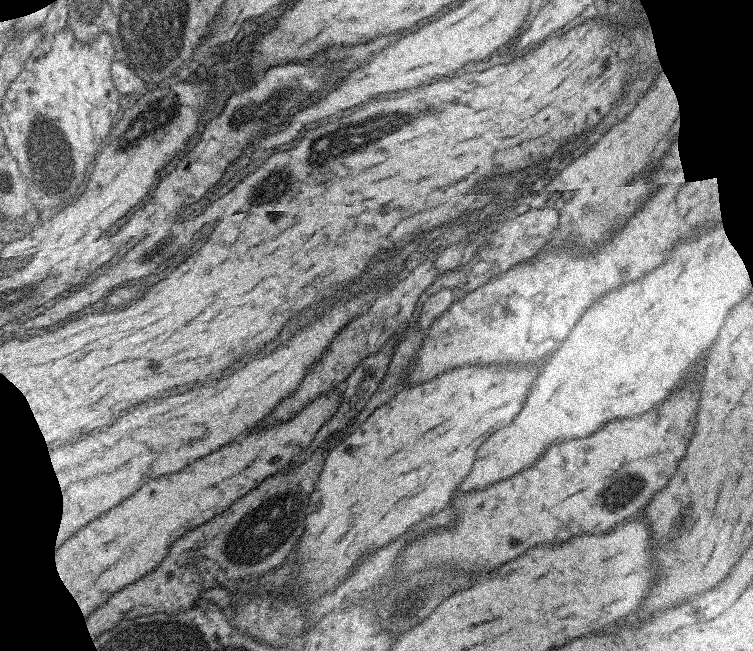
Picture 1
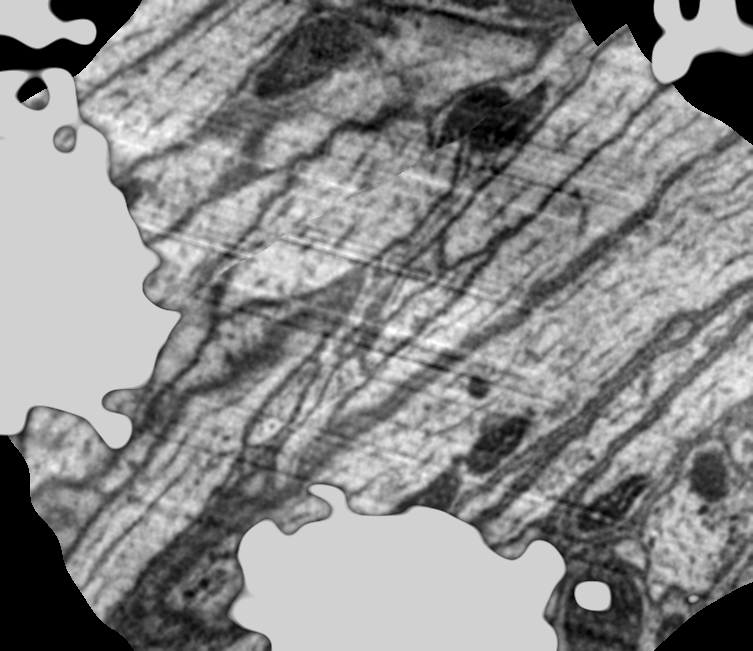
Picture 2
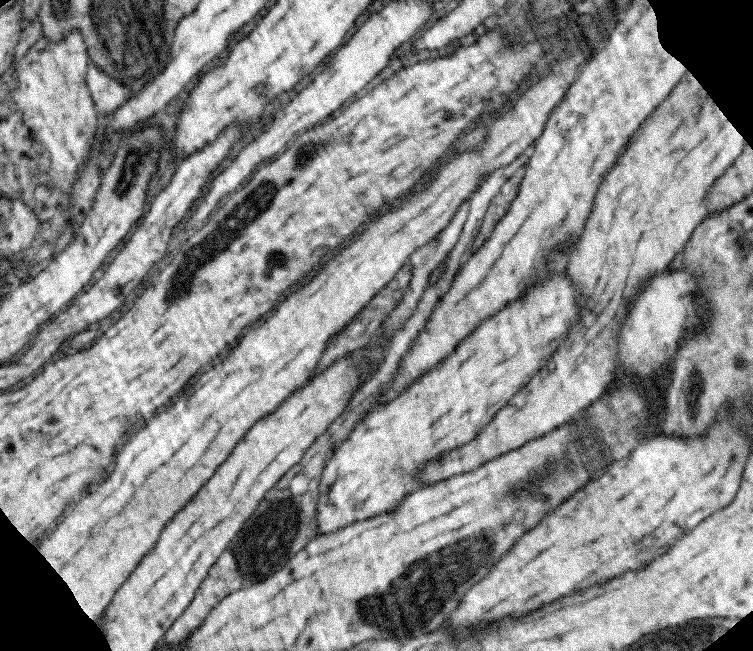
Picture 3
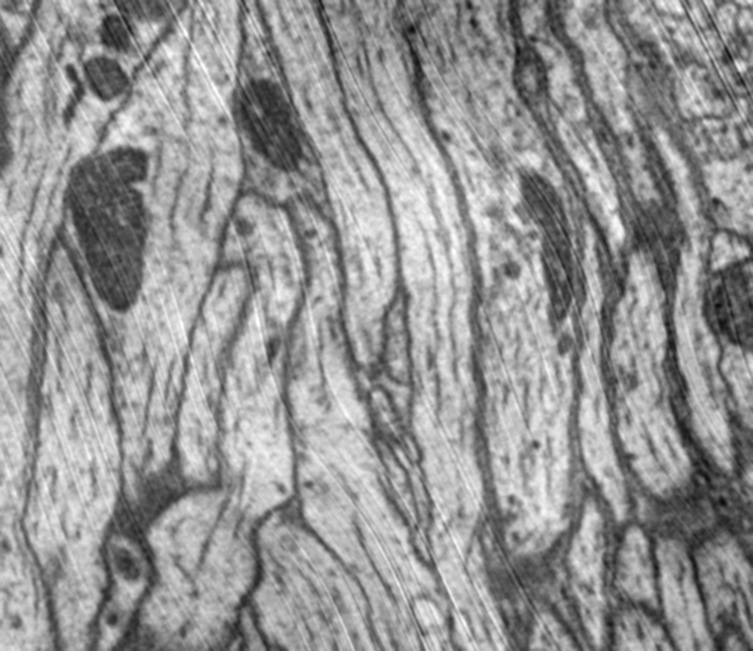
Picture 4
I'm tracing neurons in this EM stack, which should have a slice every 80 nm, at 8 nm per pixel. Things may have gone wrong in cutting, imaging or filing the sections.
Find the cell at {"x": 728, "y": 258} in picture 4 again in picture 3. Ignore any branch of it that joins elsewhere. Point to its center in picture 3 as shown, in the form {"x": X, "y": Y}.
{"x": 107, "y": 93}

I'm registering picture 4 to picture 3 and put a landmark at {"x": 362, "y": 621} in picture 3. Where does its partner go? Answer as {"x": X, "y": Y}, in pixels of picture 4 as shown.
{"x": 118, "y": 151}

